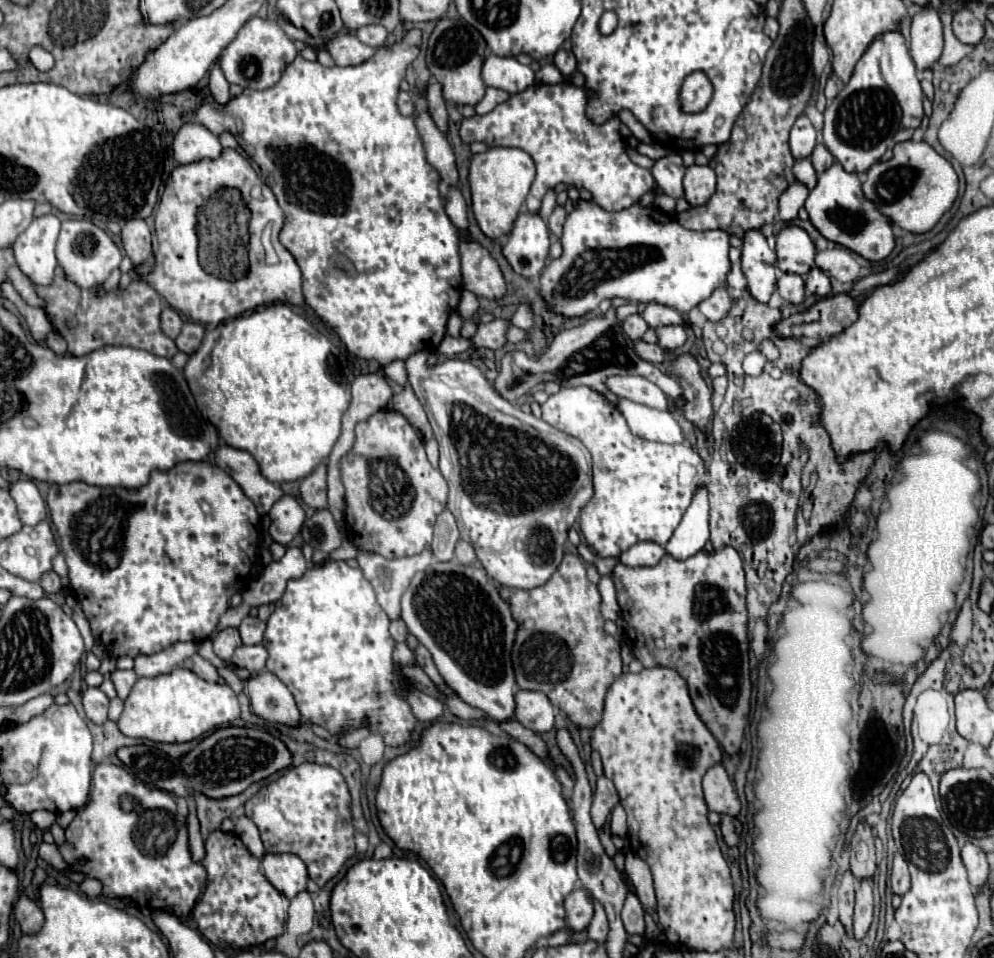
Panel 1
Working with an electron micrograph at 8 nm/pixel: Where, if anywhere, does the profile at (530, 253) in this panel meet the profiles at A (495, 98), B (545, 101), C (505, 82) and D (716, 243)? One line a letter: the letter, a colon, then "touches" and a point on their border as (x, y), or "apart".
A: apart
B: touches (531, 211)
C: apart
D: touches (543, 268)

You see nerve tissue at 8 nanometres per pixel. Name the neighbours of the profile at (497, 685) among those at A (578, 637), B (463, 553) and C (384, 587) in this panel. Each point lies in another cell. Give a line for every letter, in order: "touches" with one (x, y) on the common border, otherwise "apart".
A: touches (515, 633)
B: touches (464, 563)
C: touches (409, 583)

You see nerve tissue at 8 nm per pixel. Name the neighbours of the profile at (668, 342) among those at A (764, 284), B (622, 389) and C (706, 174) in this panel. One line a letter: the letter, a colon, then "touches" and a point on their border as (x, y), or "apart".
A: apart
B: apart
C: apart

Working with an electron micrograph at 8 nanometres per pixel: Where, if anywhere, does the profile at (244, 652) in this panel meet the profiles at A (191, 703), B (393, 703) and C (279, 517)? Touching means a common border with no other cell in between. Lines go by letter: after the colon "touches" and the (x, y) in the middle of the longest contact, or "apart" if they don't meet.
A: apart
B: touches (267, 655)
C: apart

